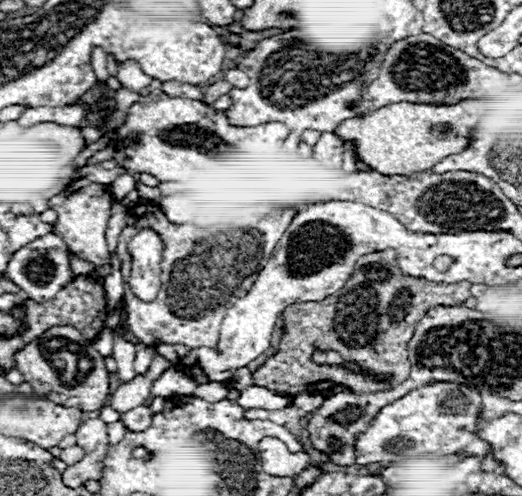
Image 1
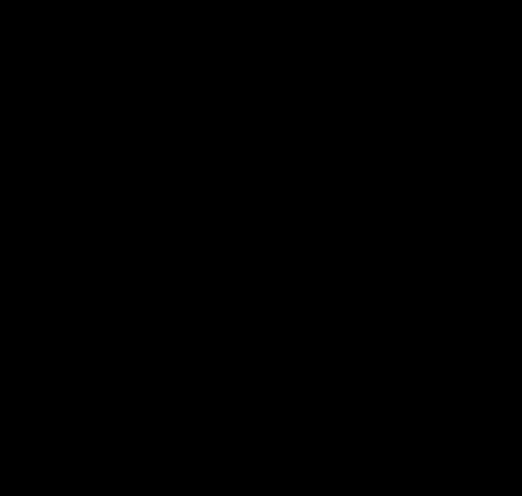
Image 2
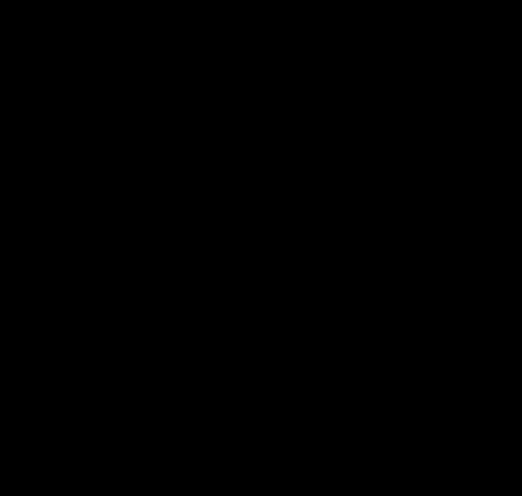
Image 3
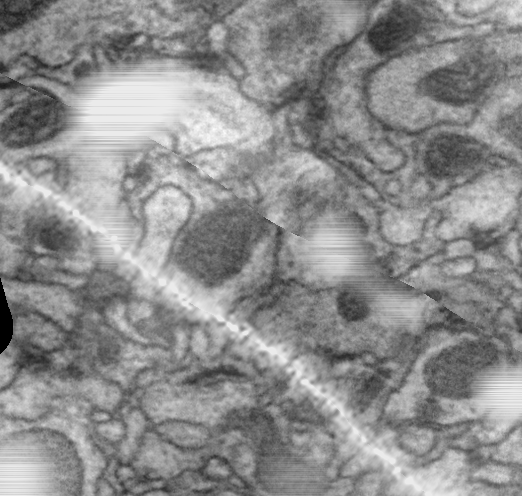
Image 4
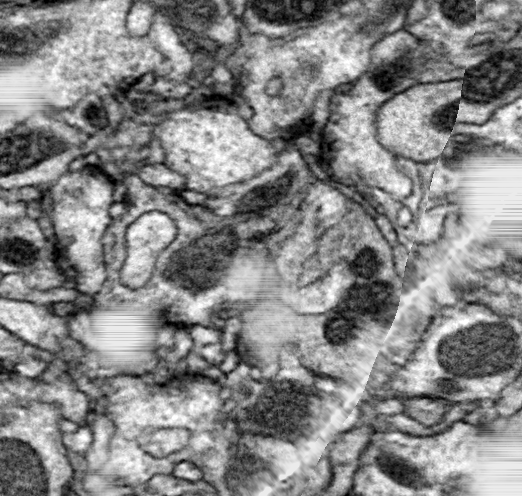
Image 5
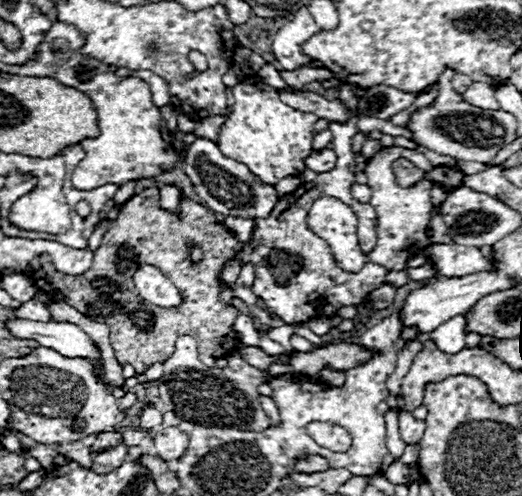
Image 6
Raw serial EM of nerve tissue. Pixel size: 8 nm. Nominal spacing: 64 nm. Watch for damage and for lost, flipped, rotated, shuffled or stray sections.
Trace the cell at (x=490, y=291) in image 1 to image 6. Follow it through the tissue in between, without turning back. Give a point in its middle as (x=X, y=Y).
(x=32, y=310)

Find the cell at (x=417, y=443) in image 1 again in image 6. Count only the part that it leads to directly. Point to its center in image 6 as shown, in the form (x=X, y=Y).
(x=53, y=399)

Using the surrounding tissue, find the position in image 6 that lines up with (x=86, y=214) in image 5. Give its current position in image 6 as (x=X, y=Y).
(x=395, y=193)

